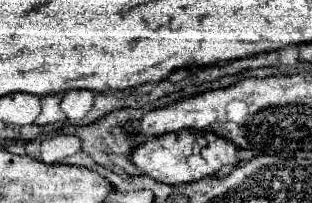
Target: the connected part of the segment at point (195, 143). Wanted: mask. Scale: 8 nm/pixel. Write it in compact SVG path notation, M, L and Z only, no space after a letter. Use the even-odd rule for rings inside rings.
M179 130L179 132L161 134L155 138L147 138L145 142L139 142L131 150L129 160L143 174L155 178L157 182L185 184L185 182L193 182L203 176L213 176L223 166L239 164L235 154L237 154L237 148L227 140L219 140L215 134L207 134L207 132L199 132L199 130Z

